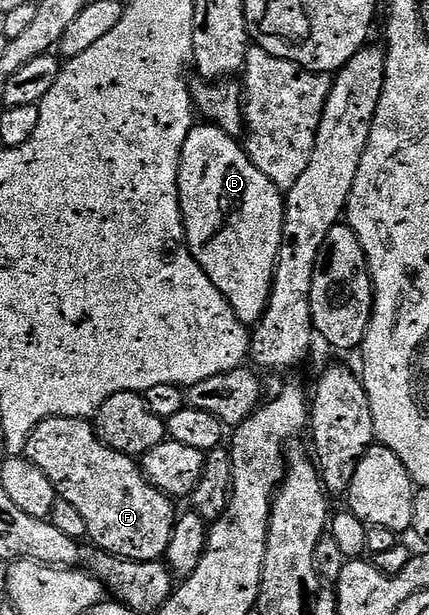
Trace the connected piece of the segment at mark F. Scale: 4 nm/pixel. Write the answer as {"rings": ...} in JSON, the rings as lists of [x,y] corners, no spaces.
{"rings":[[[54,416],[41,422],[29,438],[25,456],[42,470],[49,482],[53,482],[58,499],[77,506],[77,511],[85,517],[87,540],[94,547],[111,556],[121,556],[124,560],[163,560],[166,557],[177,519],[177,511],[171,505],[174,504],[172,497],[148,482],[136,457],[126,456],[124,452],[104,444],[90,419]]]}

